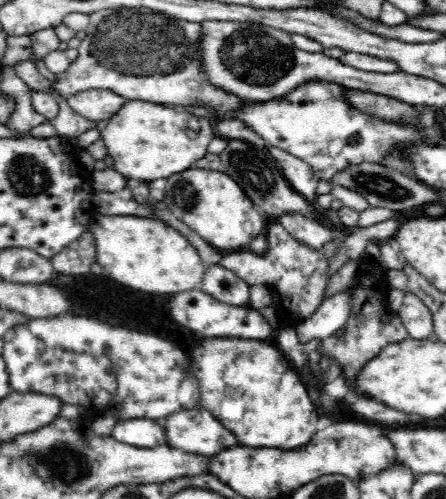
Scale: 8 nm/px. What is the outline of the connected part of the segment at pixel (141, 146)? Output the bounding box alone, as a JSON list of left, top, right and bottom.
[100,101,216,183]

